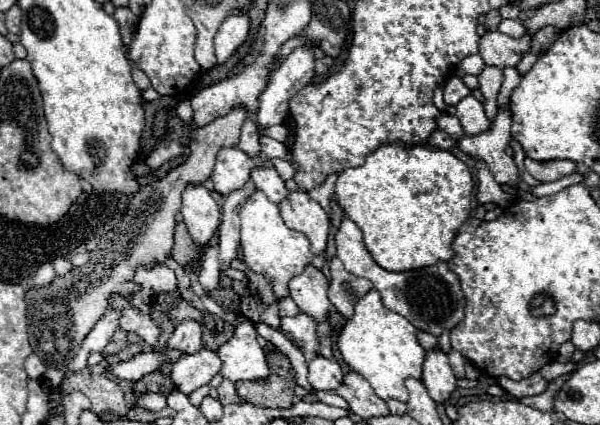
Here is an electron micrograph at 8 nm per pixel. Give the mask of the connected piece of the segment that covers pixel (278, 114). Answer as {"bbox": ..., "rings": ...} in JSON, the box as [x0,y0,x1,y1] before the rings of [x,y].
{"bbox":[257,46,315,126],"rings":[[[307,46],[295,48],[287,60],[269,78],[267,88],[259,96],[257,122],[263,126],[283,124],[289,112],[289,100],[315,76],[313,72],[315,56]]]}

